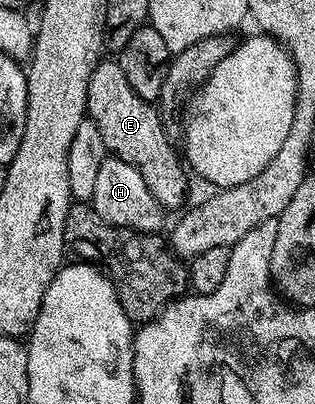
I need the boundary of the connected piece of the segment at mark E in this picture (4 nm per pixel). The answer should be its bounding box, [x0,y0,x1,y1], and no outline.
[87,60,189,210]

